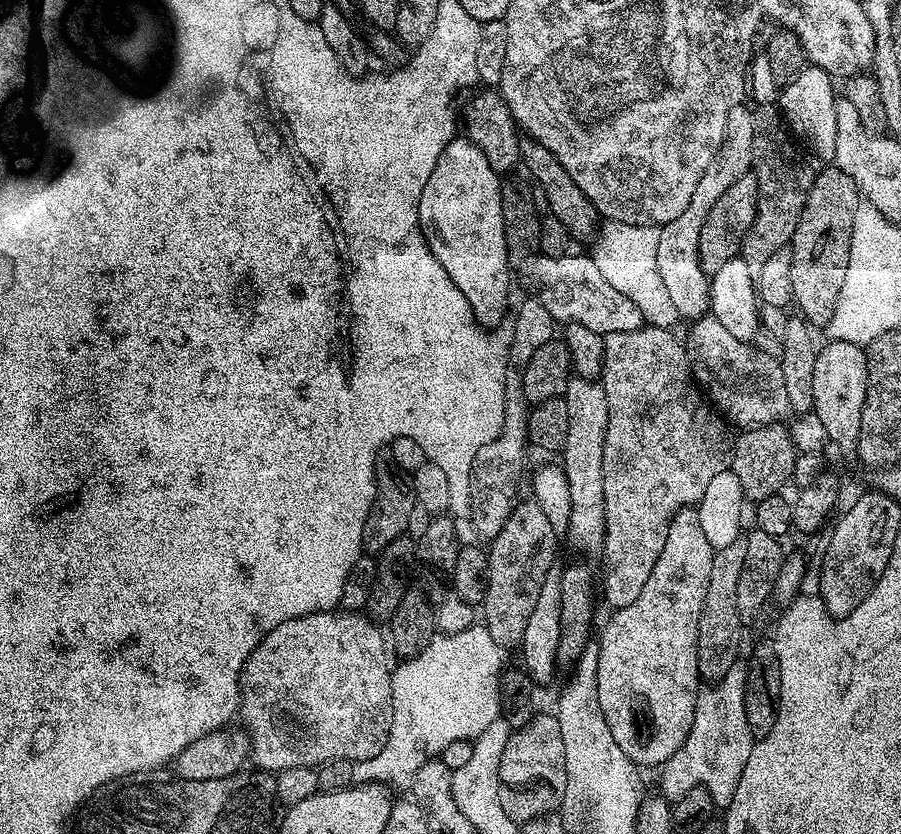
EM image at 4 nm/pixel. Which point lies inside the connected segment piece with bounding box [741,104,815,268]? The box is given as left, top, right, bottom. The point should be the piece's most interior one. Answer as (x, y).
(784, 176)

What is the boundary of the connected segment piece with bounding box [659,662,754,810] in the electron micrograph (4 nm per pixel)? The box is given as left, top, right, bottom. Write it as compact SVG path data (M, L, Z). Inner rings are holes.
M737 662L722 674L722 678L701 691L696 699L694 710L694 726L682 742L682 746L659 769L659 791L669 802L675 802L695 788L704 788L710 794L713 805L717 809L727 809L734 798L734 790L738 790L738 778L742 778L742 770L746 770L746 762L750 758L750 750L754 737L746 722L746 706L744 705L744 683L747 667Z

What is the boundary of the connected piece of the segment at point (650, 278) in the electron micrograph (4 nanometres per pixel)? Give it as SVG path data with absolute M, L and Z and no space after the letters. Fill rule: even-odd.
M609 220L599 229L595 237L596 249L590 252L592 260L600 266L602 278L618 290L618 294L626 294L638 310L642 310L645 321L654 328L675 329L682 318L674 302L670 302L670 294L666 294L666 285L662 282L662 274L658 274L658 238L660 228L650 224L627 224L617 220Z

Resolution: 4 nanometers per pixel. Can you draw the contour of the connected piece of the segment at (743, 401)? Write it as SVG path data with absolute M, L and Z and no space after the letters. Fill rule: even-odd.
M705 314L698 320L691 321L686 339L686 351L688 353L688 365L692 368L692 379L702 389L705 397L721 413L726 414L727 419L733 425L737 424L737 429L747 430L762 424L773 423L772 416L772 384L774 388L774 356L768 352L763 352L760 348L755 348L755 343L739 340L722 326L711 314Z

